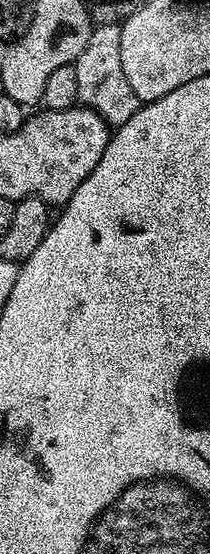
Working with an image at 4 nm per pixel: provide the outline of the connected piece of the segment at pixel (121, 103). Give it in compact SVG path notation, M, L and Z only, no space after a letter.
M119 24L95 25L90 32L88 45L84 46L80 58L75 60L76 84L79 101L85 106L96 110L106 122L117 126L128 122L141 108L142 101L132 91L128 78L124 75L124 68L120 61L120 34L122 27Z

